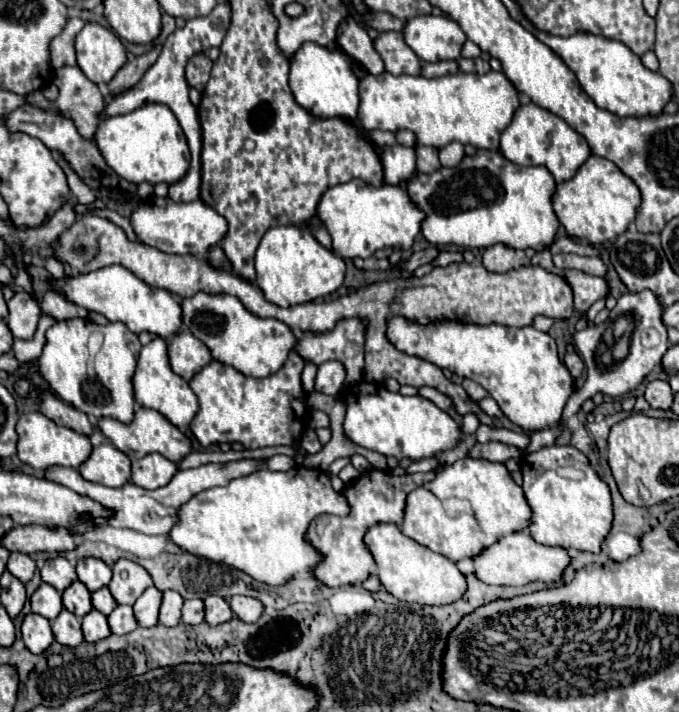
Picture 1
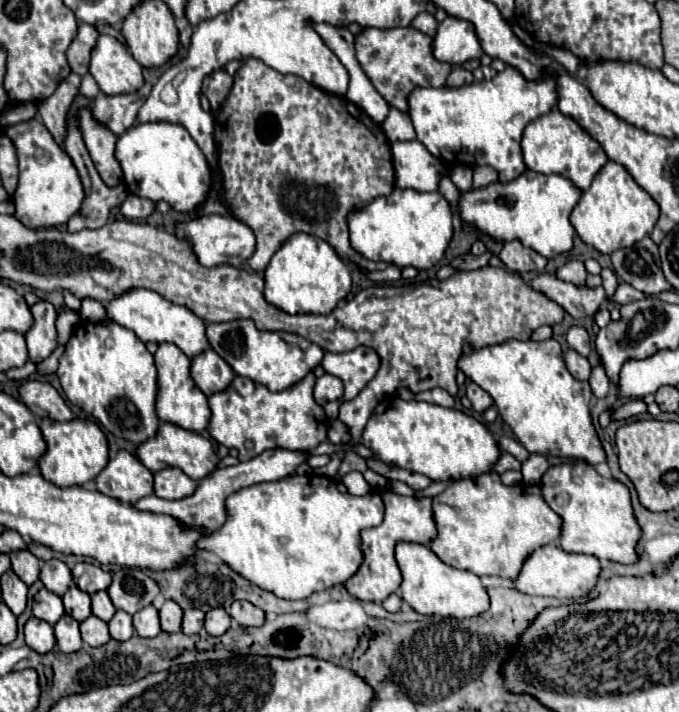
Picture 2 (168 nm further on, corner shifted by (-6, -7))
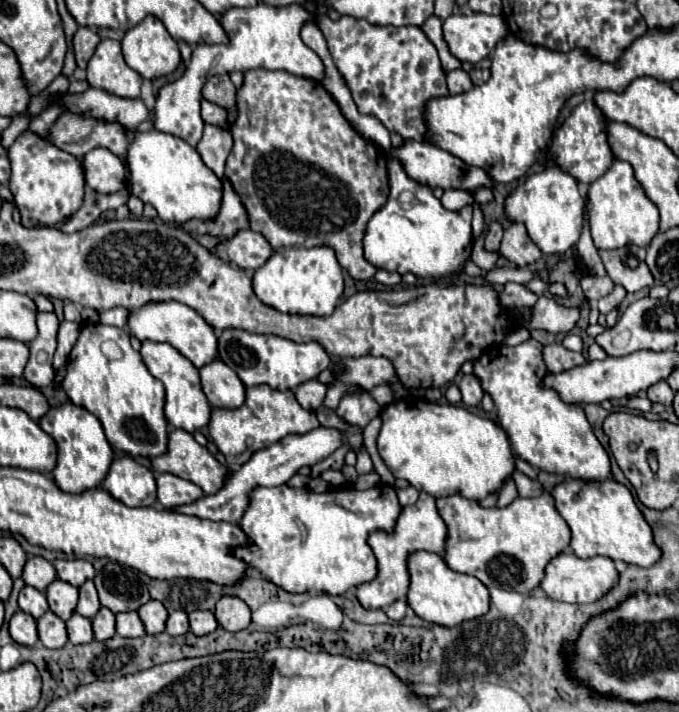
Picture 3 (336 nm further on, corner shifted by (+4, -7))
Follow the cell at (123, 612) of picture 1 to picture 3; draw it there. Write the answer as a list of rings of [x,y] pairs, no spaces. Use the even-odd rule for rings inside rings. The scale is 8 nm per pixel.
[[[102,607],[94,619],[92,619],[92,629],[94,629],[94,639],[96,641],[106,641],[112,635],[116,635],[116,621],[114,621],[114,613],[108,611],[106,607]]]

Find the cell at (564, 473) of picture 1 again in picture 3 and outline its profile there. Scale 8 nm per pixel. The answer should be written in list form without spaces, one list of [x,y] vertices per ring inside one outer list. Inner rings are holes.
[[[568,479],[552,491],[552,497],[556,501],[556,509],[572,531],[570,547],[578,557],[584,559],[604,555],[614,561],[626,561],[638,567],[650,567],[660,561],[662,551],[654,543],[652,529],[638,509],[634,495],[622,483],[614,479],[606,479],[602,483]]]

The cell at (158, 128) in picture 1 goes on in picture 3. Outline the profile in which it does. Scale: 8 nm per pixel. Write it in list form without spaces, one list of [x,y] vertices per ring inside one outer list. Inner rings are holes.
[[[160,131],[136,133],[128,149],[128,167],[132,195],[154,205],[164,223],[180,225],[188,219],[216,219],[222,203],[222,181],[184,139]]]

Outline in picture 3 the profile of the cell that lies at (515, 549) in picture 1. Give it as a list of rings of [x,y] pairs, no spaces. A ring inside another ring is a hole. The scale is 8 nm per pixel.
[[[570,549],[562,551],[552,563],[546,567],[544,583],[540,585],[552,599],[564,601],[564,603],[594,603],[602,599],[616,583],[618,583],[618,569],[610,557],[592,557],[592,559],[580,559]]]

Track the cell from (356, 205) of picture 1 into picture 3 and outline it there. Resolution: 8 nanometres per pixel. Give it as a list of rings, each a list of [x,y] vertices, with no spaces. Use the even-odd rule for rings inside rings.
[[[388,159],[388,177],[392,181],[388,203],[370,219],[366,237],[364,237],[364,255],[366,259],[386,271],[414,273],[416,277],[442,279],[450,275],[460,275],[464,271],[466,261],[472,253],[472,207],[464,207],[460,213],[448,211],[442,203],[432,195],[428,185],[422,185],[406,175],[400,161]],[[410,191],[416,201],[408,209],[400,205],[400,195]]]

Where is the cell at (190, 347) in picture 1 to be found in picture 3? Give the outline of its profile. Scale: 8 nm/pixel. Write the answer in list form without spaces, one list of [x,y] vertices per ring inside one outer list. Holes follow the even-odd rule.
[[[212,361],[200,369],[202,389],[212,407],[238,409],[246,401],[246,387],[240,377],[222,361]]]

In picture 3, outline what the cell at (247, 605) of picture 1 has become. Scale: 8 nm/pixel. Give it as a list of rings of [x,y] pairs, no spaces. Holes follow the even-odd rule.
[[[222,597],[216,603],[216,621],[226,629],[226,631],[242,631],[250,625],[250,607],[236,597]]]

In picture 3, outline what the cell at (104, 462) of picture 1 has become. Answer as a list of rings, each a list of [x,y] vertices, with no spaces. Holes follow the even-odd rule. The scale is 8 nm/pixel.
[[[120,457],[112,463],[104,489],[128,507],[150,507],[156,503],[154,473],[132,457]]]

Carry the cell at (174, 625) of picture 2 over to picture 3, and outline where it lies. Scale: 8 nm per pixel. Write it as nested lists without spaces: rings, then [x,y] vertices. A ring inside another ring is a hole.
[[[154,599],[148,601],[146,605],[142,605],[138,609],[138,615],[146,627],[146,633],[150,635],[156,635],[156,633],[162,633],[164,627],[166,627],[166,619],[168,619],[168,611],[164,609],[162,603],[156,603]]]

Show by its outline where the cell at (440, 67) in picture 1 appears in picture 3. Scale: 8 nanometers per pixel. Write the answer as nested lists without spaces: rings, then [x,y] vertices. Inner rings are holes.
[[[454,69],[448,73],[448,89],[450,89],[450,95],[460,95],[460,93],[466,93],[470,91],[474,85],[470,81],[470,75],[462,69]]]

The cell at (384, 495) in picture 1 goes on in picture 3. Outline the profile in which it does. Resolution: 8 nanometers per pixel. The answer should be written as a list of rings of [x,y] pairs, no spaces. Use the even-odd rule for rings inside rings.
[[[420,493],[414,505],[408,505],[402,509],[392,533],[376,531],[370,535],[368,543],[374,549],[374,555],[378,559],[378,577],[372,583],[364,583],[358,587],[358,593],[356,593],[358,601],[366,609],[382,609],[398,599],[404,599],[410,585],[410,573],[408,573],[410,553],[432,551],[442,555],[446,547],[446,539],[448,539],[448,527],[436,509],[436,499],[428,493]]]

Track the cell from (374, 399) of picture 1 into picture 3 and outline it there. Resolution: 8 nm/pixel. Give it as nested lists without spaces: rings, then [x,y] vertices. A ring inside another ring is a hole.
[[[414,397],[412,405],[400,399],[382,413],[378,451],[394,477],[406,479],[414,489],[434,497],[458,493],[480,501],[500,491],[516,471],[510,439],[500,425],[458,405],[438,405]]]

